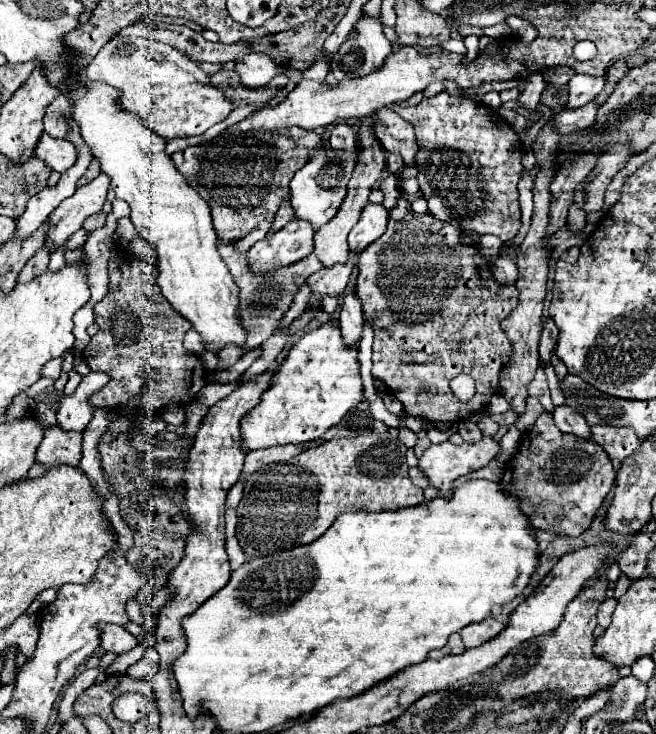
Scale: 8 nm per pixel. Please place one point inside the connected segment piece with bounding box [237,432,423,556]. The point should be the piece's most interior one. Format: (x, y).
(369, 472)

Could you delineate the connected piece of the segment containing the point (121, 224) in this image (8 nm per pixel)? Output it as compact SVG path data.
M119 218L119 220L117 220L117 230L115 230L115 232L117 232L121 238L125 238L127 242L139 238L139 232L135 230L135 226L131 224L129 218Z

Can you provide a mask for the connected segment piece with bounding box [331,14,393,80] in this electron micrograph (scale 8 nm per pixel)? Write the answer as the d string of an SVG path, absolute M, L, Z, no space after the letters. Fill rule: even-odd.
M361 14L353 30L357 36L345 40L331 60L331 70L337 80L361 78L375 72L393 50L391 42L383 34L379 16L369 18L367 14Z

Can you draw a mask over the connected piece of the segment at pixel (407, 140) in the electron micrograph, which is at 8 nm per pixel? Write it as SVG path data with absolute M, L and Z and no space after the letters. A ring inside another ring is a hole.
M381 108L373 114L373 132L381 148L401 154L407 166L415 166L415 132L409 122L399 118L393 108Z

